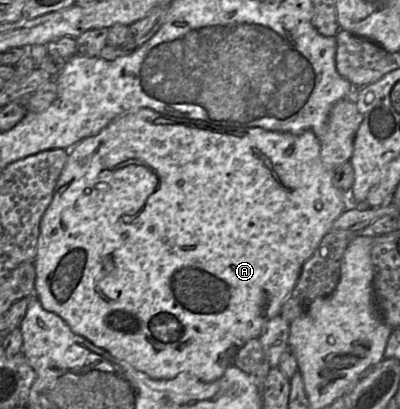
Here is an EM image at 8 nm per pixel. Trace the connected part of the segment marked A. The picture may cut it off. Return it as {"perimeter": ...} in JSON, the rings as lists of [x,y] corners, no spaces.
{"perimeter":[[[147,108],[113,120],[98,134],[81,140],[69,150],[66,164],[58,178],[52,200],[40,221],[40,231],[34,259],[34,295],[37,296],[46,311],[55,313],[62,318],[74,333],[86,338],[95,346],[106,350],[113,357],[127,362],[135,369],[146,373],[153,379],[173,379],[179,374],[184,374],[203,382],[218,380],[223,376],[226,369],[233,365],[235,355],[239,348],[248,340],[258,338],[265,324],[273,317],[280,315],[281,307],[295,286],[304,263],[312,256],[322,238],[333,229],[334,221],[345,211],[345,203],[343,200],[345,191],[334,185],[334,171],[328,170],[323,165],[320,157],[320,149],[321,141],[311,130],[301,134],[291,134],[268,131],[260,127],[227,129],[212,126],[201,121],[168,116]]]}

